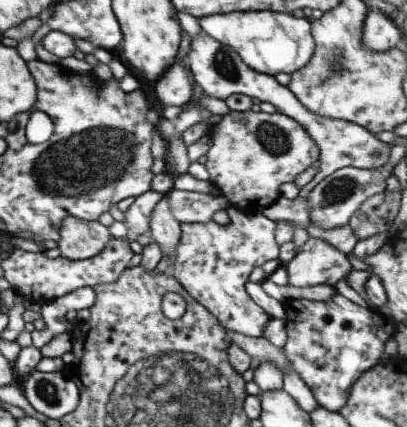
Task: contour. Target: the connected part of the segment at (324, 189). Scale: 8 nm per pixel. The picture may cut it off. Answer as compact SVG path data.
M346 166L332 172L317 183L309 194L311 221L324 229L345 226L353 213L365 202L365 199L386 189L385 180L391 175L391 170L387 170L387 168L366 169L354 166Z

